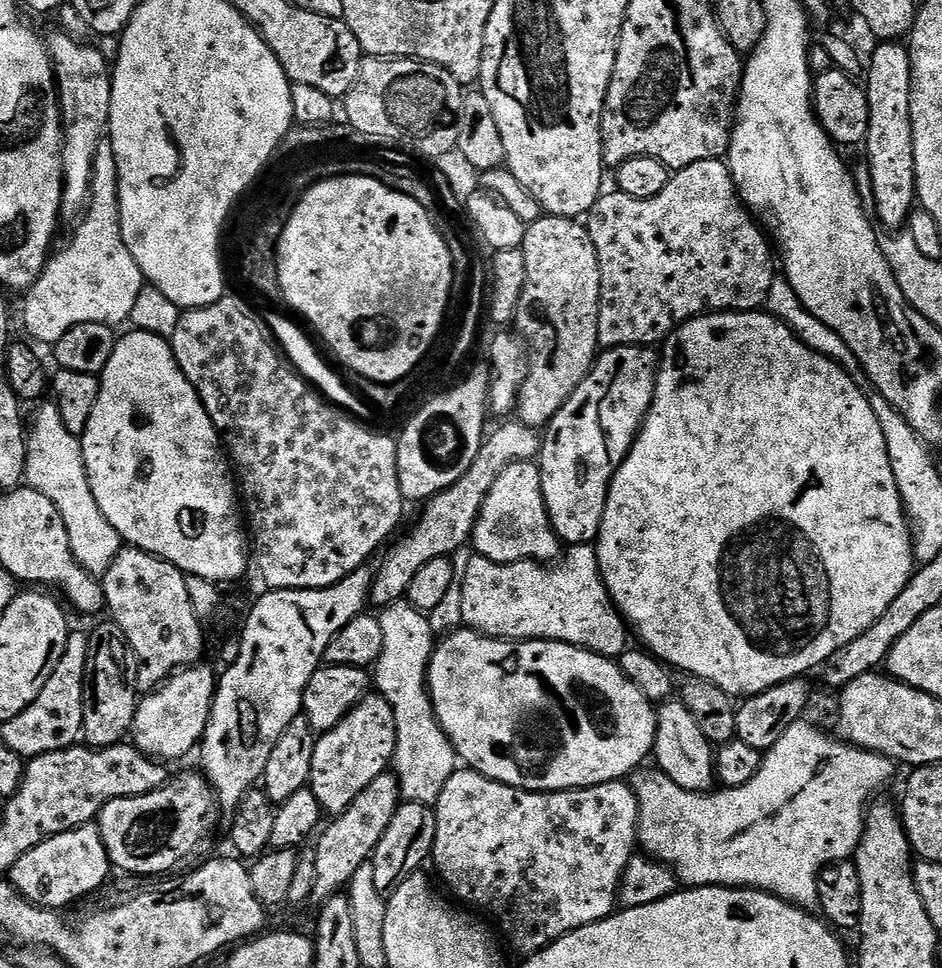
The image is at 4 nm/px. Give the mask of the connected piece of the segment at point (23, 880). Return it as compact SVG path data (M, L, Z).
M90 823L73 832L50 836L46 842L34 846L34 850L22 854L9 870L7 879L30 903L40 908L64 910L67 904L98 891L111 872L114 872L114 865L102 842L100 829Z

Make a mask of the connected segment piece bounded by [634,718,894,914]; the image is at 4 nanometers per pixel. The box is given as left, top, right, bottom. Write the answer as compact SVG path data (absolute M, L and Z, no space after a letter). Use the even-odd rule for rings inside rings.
M797 720L775 746L763 753L758 774L746 786L701 794L674 786L662 771L637 771L634 791L640 807L639 847L651 859L667 864L677 881L688 888L754 888L815 913L820 906L818 874L828 864L849 859L855 853L871 796L891 782L894 764L877 752L845 744L832 734L827 736L806 721Z

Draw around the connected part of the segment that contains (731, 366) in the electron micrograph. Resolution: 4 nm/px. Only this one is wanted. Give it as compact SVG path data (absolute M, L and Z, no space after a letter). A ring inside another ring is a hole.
M709 312L707 316L694 316L673 330L663 341L663 348L664 353L658 356L652 405L608 491L600 535L594 544L600 577L635 639L637 636L657 660L669 669L681 668L689 677L714 682L730 697L757 696L782 682L803 677L811 668L819 669L834 650L854 642L858 634L870 630L886 614L890 602L902 594L912 578L914 537L894 482L894 470L890 470L886 438L882 438L882 426L874 418L865 389L858 387L842 366L806 347L771 312Z

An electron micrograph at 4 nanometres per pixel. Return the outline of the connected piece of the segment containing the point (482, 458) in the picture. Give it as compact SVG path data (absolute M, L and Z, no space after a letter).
M500 422L493 432L491 429L485 435L484 445L478 450L478 458L474 458L470 470L466 470L466 474L458 478L453 488L447 488L445 492L440 492L427 501L423 505L424 513L421 514L420 521L396 545L393 543L383 553L384 561L381 562L380 569L375 569L370 589L371 603L376 603L377 609L383 610L389 604L403 601L407 597L410 582L414 582L414 574L418 574L418 570L422 570L426 562L434 562L434 558L443 556L451 557L452 552L471 541L482 502L486 494L490 494L490 486L494 486L504 468L521 462L532 462L539 457L542 436L537 429L528 428L519 422L504 423L508 422Z

